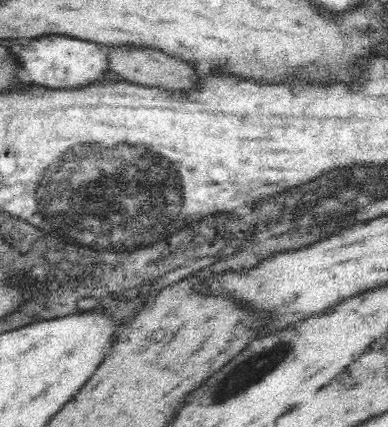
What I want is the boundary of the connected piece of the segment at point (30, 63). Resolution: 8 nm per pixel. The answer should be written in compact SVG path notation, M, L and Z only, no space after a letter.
M61 35L33 39L26 47L21 46L17 49L17 57L22 68L30 76L30 81L54 90L83 88L104 81L105 73L110 67L105 47Z

